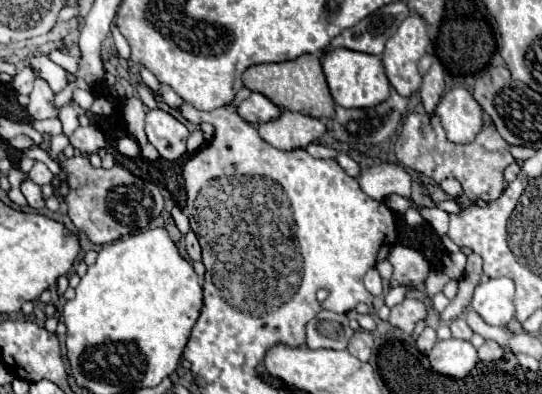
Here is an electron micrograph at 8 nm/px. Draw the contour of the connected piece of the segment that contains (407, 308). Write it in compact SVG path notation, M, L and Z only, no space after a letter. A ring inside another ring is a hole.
M405 299L403 303L399 303L399 305L395 305L391 309L389 323L393 327L405 331L405 333L411 333L413 327L415 327L415 323L421 321L421 319L425 319L425 315L427 315L427 307L421 301L417 301L417 299Z

